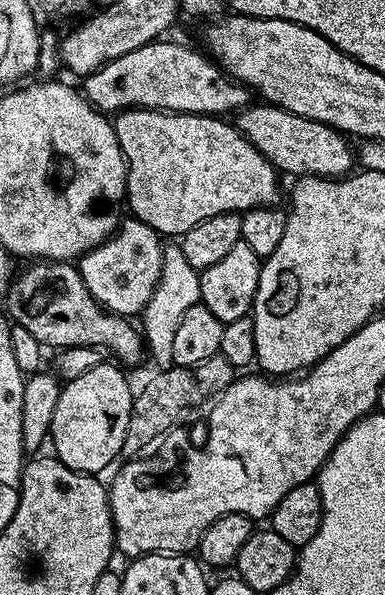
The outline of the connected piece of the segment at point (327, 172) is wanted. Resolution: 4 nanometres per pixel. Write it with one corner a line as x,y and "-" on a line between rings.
253,102
236,113
235,127
249,139
255,150
263,154
263,158
272,162
278,173
290,172
293,178
344,178
354,171
355,152
352,147
349,149
350,141
336,128
318,120
291,114
268,102

